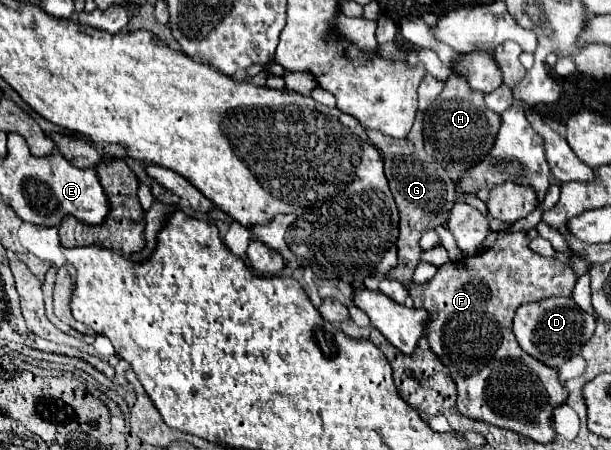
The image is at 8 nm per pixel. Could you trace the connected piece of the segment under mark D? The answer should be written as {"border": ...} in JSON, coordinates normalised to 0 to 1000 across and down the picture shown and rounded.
{"border":[[[899,660],[882,673],[853,678],[840,709],[840,740],[856,780],[895,816],[915,820],[925,802],[948,789],[951,771],[971,749],[974,704],[948,687],[931,660]]]}

